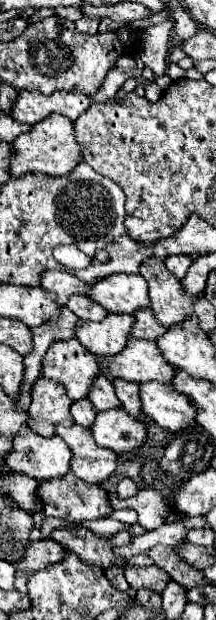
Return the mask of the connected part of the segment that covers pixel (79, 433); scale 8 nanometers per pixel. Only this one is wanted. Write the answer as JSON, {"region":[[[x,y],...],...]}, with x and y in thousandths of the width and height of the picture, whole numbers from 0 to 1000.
{"region":[[[273,684],[264,703],[282,703],[338,726],[329,761],[366,774],[394,774],[412,781],[477,781],[514,765],[532,765],[551,745],[542,729],[449,719],[412,690],[356,684],[301,690]]]}

